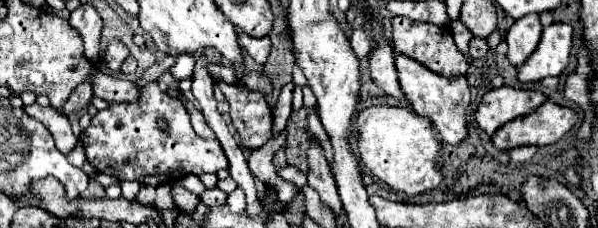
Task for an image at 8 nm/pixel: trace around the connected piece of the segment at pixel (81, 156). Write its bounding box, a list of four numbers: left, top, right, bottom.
[67,137,87,167]

